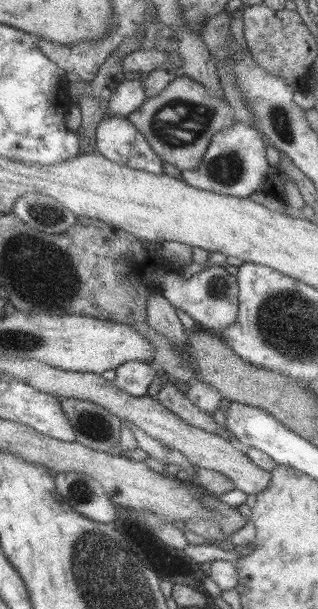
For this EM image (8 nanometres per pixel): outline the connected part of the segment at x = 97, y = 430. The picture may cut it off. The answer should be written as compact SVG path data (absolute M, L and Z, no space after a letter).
M63 398L59 405L82 446L107 453L118 444L120 420L105 408L74 398Z

